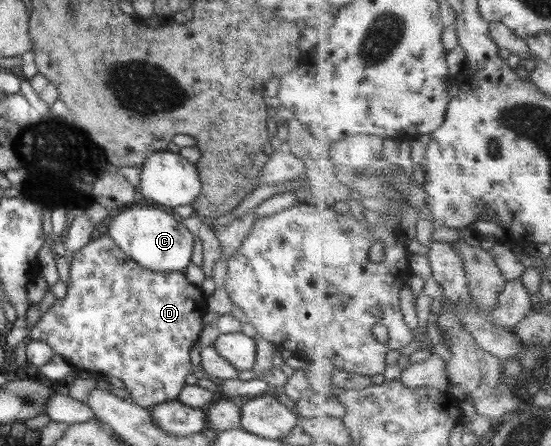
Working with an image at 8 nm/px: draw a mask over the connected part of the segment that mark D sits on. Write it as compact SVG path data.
M107 234L97 236L96 239L90 239L87 244L79 247L73 254L68 267L69 282L66 284L66 294L61 299L56 299L51 303L51 308L47 310L39 321L30 328L30 340L40 340L47 343L55 355L61 355L73 369L79 371L95 371L99 374L107 374L118 378L123 382L125 390L133 403L141 408L149 408L151 405L159 404L165 401L175 401L176 394L183 388L184 378L191 374L193 366L189 363L189 350L198 339L199 332L203 328L202 318L208 312L206 309L206 297L199 287L187 282L184 274L181 272L151 272L142 266L139 266L134 260L129 259L123 254L123 251L108 237Z

